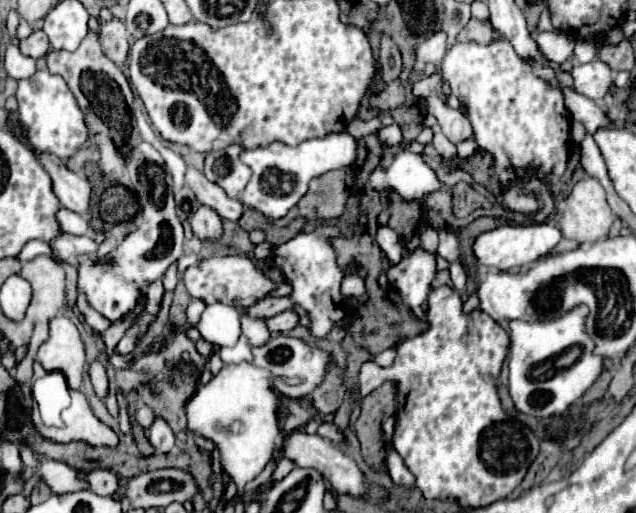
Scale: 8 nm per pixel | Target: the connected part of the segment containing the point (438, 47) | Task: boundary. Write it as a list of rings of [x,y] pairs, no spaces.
[[[443,29],[439,33],[433,33],[433,37],[429,37],[425,43],[417,45],[417,49],[415,49],[419,65],[439,63],[443,59],[445,51],[447,51],[447,35]]]

